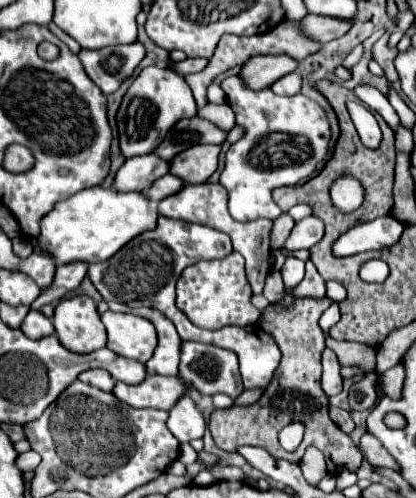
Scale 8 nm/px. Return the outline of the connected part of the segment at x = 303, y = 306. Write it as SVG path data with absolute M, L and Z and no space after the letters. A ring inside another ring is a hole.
M301 298L295 300L291 308L277 308L269 305L263 311L261 328L273 336L277 342L283 358L277 368L277 374L269 388L261 394L259 402L255 406L231 406L225 410L215 410L209 420L209 430L215 438L215 444L221 450L235 452L239 446L259 446L265 448L271 456L283 458L289 462L299 462L307 446L315 446L325 454L329 474L339 474L343 468L355 472L361 464L361 452L357 444L341 432L333 420L329 418L329 400L325 392L321 390L321 352L325 348L325 336L319 328L321 314L329 308L331 300L313 300L313 298ZM291 422L303 422L305 424L305 438L301 446L295 452L287 452L281 448L277 434L281 428L285 428Z

